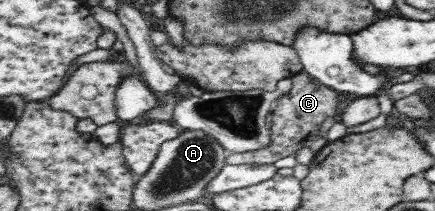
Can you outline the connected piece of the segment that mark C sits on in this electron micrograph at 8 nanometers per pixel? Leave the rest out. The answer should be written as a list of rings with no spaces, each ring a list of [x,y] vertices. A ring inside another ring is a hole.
[[[306,70],[300,71],[292,79],[291,91],[278,101],[276,109],[268,114],[270,127],[270,145],[256,151],[246,153],[227,153],[225,163],[227,165],[267,165],[274,164],[282,157],[294,155],[302,148],[302,143],[309,135],[318,133],[322,123],[328,117],[335,115],[336,107],[340,105],[342,96],[334,89],[320,83],[314,83],[309,79],[310,74]]]

